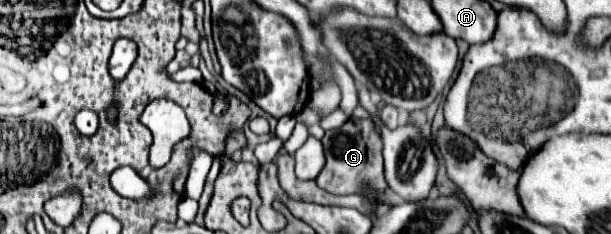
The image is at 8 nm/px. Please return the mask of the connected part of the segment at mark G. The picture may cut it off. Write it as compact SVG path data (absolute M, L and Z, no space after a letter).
M349 119L343 127L327 131L321 139L325 147L325 167L317 177L317 185L335 195L365 193L365 191L385 191L387 181L383 177L383 155L381 137L369 119Z

